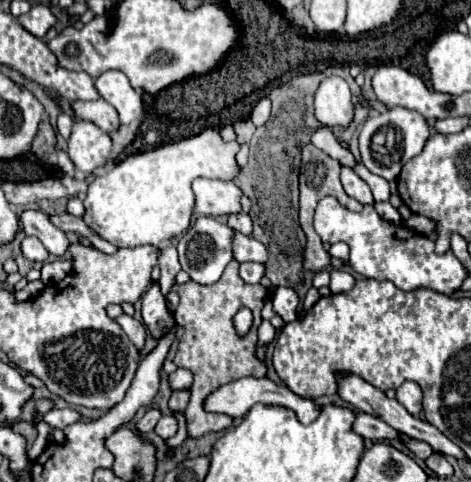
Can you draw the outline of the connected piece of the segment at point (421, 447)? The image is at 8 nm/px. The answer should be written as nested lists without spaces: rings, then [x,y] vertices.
[[[402,434],[402,442],[404,442],[418,458],[422,458],[422,460],[426,460],[426,458],[430,458],[430,456],[434,454],[434,450],[432,450],[430,444],[420,442],[420,440],[414,440],[414,444],[410,444],[410,440],[406,440],[406,434]]]

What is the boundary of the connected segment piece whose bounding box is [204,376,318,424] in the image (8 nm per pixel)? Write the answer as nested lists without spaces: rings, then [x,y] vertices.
[[[238,378],[232,380],[220,388],[216,388],[214,392],[210,392],[204,400],[204,410],[206,412],[216,412],[216,414],[228,414],[232,418],[242,418],[246,416],[246,412],[254,406],[254,404],[274,404],[274,406],[286,406],[290,410],[296,412],[298,420],[302,420],[304,424],[310,424],[310,420],[314,420],[314,416],[318,416],[318,406],[312,400],[306,400],[298,394],[294,394],[292,390],[288,390],[286,386],[278,386],[268,378]]]

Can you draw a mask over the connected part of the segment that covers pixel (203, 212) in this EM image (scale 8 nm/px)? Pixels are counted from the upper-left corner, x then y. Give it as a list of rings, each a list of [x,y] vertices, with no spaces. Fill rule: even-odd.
[[[196,178],[192,190],[196,196],[194,212],[200,216],[228,216],[240,212],[242,190],[230,180]]]

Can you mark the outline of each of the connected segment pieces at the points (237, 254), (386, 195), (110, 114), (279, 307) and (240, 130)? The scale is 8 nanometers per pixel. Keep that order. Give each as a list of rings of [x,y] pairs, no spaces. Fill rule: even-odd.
[[[234,232],[232,238],[232,256],[234,260],[242,262],[266,262],[266,246],[262,242],[258,242],[252,236],[244,236],[240,232]]]
[[[360,162],[354,164],[354,170],[356,170],[356,174],[372,188],[372,194],[374,194],[374,200],[376,200],[376,202],[388,202],[388,200],[390,200],[390,188],[388,188],[388,182],[386,182],[382,176],[372,174],[372,172],[366,170]]]
[[[102,98],[94,100],[94,102],[74,102],[74,110],[76,110],[76,116],[80,120],[94,122],[106,134],[112,134],[120,128],[116,108],[112,104],[108,104],[106,100],[102,100]]]
[[[276,288],[272,304],[274,304],[274,312],[284,322],[294,322],[298,318],[300,302],[298,302],[298,296],[296,296],[296,292],[292,288]]]
[[[248,118],[246,120],[239,120],[233,124],[236,134],[236,141],[239,144],[248,144],[255,132],[255,126]]]

